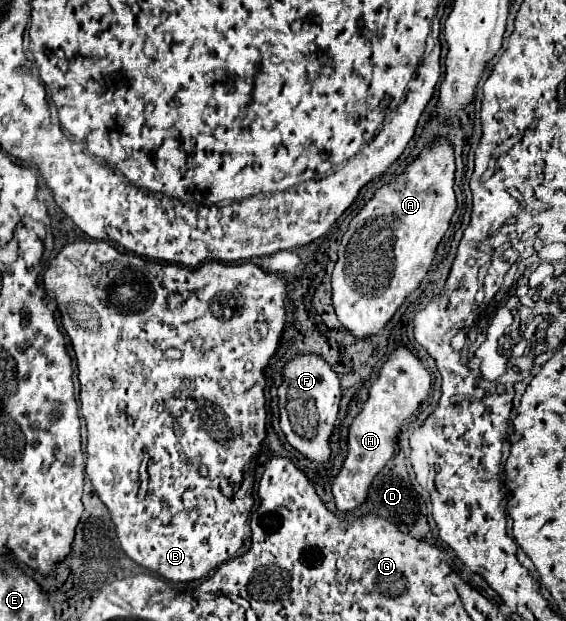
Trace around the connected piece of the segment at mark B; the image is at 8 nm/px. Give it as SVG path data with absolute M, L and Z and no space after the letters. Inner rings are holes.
M77 241L65 245L59 255L51 261L49 269L43 275L45 289L49 297L59 303L63 327L71 339L73 351L77 355L77 369L79 369L79 383L81 383L81 415L87 423L87 477L93 483L93 489L101 497L101 501L109 507L111 519L117 529L117 537L121 549L139 565L163 575L171 581L195 581L209 575L217 565L235 557L241 549L245 539L245 527L249 521L249 511L253 507L253 497L247 493L245 499L225 497L219 487L219 475L227 475L231 483L237 487L243 481L243 465L251 461L259 453L259 445L265 439L265 377L263 369L269 365L269 359L277 351L279 337L285 325L285 281L283 275L269 275L261 271L253 263L239 263L239 265L225 265L217 261L203 263L197 269L185 269L177 264L159 263L159 261L145 261L131 253L121 253L113 245L105 241ZM171 295L181 295L181 303L177 307L169 305ZM213 301L219 301L219 307L225 315L217 315L213 311ZM141 451L149 453L149 489L145 501L137 501L139 489L139 465L141 465Z

